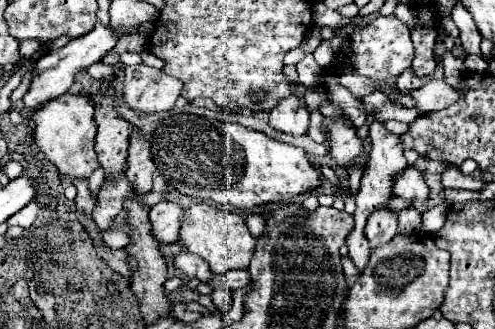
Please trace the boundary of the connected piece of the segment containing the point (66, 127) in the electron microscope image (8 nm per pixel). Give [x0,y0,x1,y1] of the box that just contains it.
[34,93,100,177]

